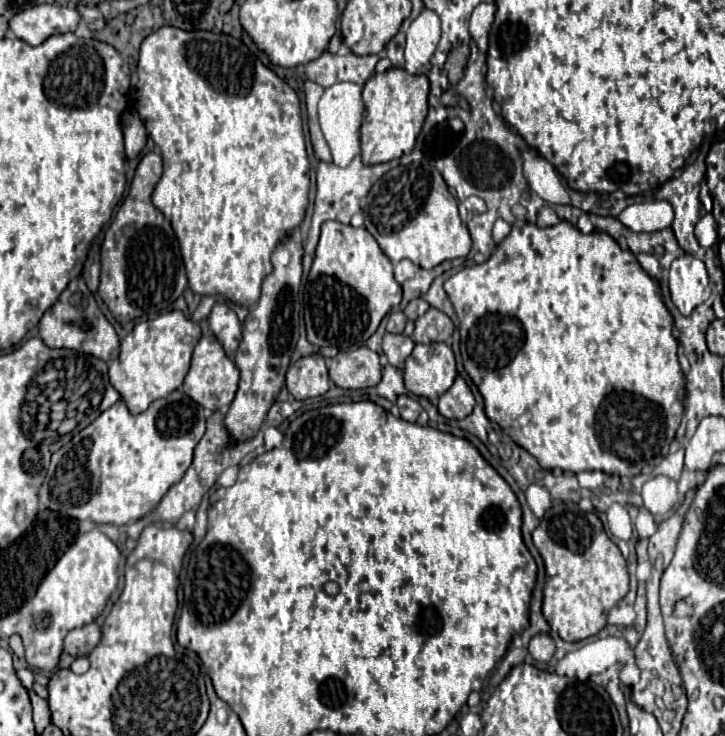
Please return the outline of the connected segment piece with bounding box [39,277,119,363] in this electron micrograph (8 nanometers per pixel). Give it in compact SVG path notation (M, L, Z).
M81 277L73 279L65 291L59 295L59 299L43 313L39 321L39 335L49 347L65 347L81 353L89 353L93 357L103 359L105 363L117 359L119 353L119 337L113 329L113 325L107 321L107 317L97 307L97 301L93 293L87 289L85 281Z

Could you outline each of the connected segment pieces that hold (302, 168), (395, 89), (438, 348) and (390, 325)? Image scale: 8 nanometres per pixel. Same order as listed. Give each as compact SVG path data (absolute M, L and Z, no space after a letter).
M161 27L159 31L147 35L141 45L137 75L139 81L135 85L135 109L143 119L148 135L151 135L155 145L159 145L163 157L163 175L153 189L151 201L173 225L173 231L181 247L191 291L199 295L223 295L225 299L241 307L255 305L257 297L261 295L261 283L265 275L271 271L269 259L273 249L293 235L293 231L303 221L309 203L307 201L310 190L309 159L303 143L303 123L301 123L301 107L299 107L297 93L285 81L281 81L271 69L267 69L239 39L229 35L209 33L209 31L185 33L181 29Z
M391 67L385 73L375 73L363 87L363 123L361 123L361 157L365 165L387 163L409 155L423 127L427 113L429 81L425 75L409 75L405 69Z
M447 343L415 345L405 361L403 373L407 391L437 401L455 381L455 355Z
M393 311L389 315L389 321L387 321L387 331L389 333L403 333L405 323L407 323L407 319L405 319L403 311Z

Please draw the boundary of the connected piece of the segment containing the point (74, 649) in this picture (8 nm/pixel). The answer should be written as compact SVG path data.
M93 621L85 627L73 629L67 637L65 637L65 653L79 657L79 655L89 655L97 643L101 641L101 627Z

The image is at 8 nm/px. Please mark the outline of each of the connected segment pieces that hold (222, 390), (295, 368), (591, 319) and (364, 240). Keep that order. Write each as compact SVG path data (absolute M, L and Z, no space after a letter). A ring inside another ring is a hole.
M203 335L191 355L191 367L183 381L183 391L201 407L217 411L225 409L229 401L233 401L233 393L237 391L237 367L233 365L233 359L229 359L223 351L223 345L213 335Z
M317 353L295 361L287 371L287 389L295 399L319 397L327 393L330 385L325 359Z
M561 221L553 227L537 227L535 223L525 223L513 227L509 237L501 241L495 253L479 265L463 267L459 273L445 281L445 291L455 307L458 329L461 329L461 355L463 365L479 387L483 395L484 410L487 417L513 437L517 445L527 449L543 469L563 469L563 471L603 471L607 475L619 477L635 477L645 467L657 465L669 451L671 441L675 439L675 431L681 423L683 401L685 401L685 377L681 365L677 361L677 339L673 337L673 317L667 311L655 279L651 279L637 257L631 251L625 251L617 245L617 241L607 235L593 231L583 235L569 221Z
M339 221L321 225L321 239L303 293L307 339L315 347L337 347L349 351L365 345L377 331L389 309L399 307L401 285L393 279L393 263L379 249L365 227L351 227Z

